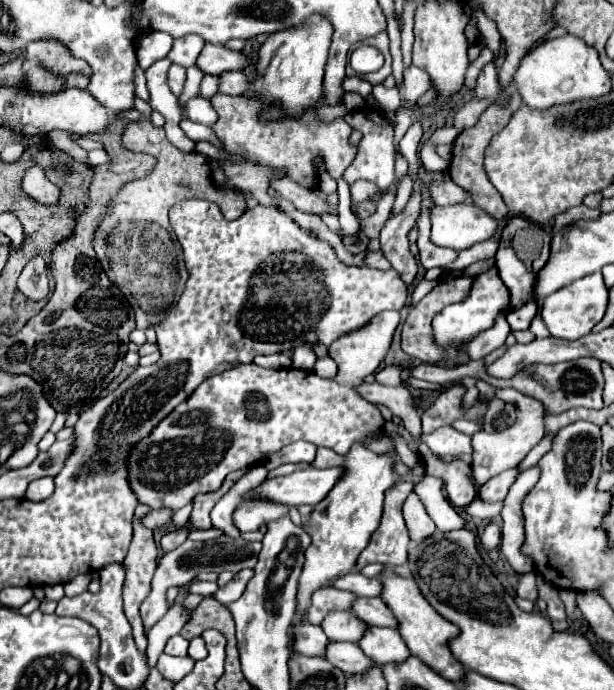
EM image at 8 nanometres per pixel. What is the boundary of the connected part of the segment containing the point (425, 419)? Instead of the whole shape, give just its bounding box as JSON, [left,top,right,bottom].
[422,384,486,434]

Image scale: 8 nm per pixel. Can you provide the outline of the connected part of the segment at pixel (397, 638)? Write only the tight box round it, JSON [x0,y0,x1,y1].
[358,626,410,666]

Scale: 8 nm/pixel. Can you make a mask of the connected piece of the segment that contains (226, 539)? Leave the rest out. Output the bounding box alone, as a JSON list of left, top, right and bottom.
[140,536,262,630]

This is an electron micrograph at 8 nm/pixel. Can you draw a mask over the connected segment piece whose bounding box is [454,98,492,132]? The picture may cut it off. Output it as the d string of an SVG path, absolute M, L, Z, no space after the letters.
M472 98L470 102L466 102L456 114L454 114L454 128L456 130L466 130L470 126L476 124L476 120L480 118L480 114L490 106L492 102L484 102L480 98Z

